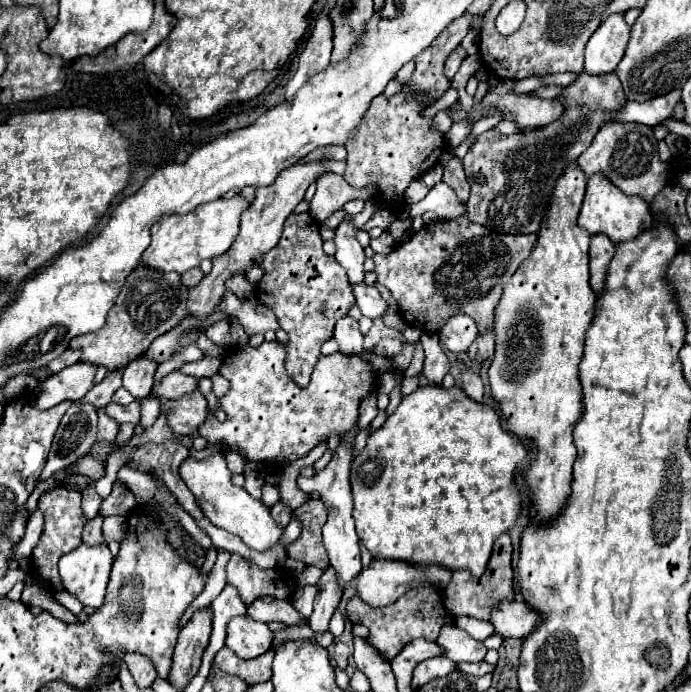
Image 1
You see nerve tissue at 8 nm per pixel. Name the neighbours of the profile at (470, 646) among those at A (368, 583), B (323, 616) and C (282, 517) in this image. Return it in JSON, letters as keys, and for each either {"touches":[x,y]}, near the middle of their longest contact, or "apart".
{"A":"apart","B":"apart","C":"apart"}

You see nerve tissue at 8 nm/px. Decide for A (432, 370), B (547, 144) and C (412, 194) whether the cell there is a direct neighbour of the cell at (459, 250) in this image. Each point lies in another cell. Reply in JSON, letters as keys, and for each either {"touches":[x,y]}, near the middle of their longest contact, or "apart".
{"A":{"touches":[430,332]},"B":{"touches":[495,231]},"C":"apart"}

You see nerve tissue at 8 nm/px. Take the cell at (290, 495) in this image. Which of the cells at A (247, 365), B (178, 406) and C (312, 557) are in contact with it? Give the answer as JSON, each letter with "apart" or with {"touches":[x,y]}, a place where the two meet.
{"A":{"touches":[307,453]},"B":"apart","C":{"touches":[301,504]}}

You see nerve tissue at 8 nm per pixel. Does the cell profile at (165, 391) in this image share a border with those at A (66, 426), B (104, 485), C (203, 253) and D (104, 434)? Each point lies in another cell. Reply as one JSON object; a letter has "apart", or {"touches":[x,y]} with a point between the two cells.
{"A":"apart","B":"apart","C":"apart","D":"apart"}

